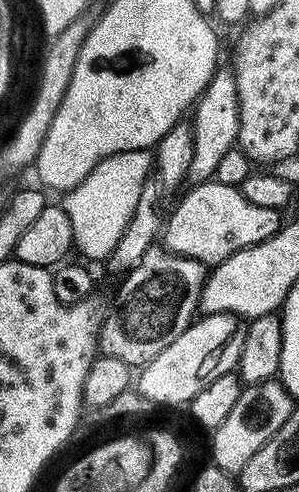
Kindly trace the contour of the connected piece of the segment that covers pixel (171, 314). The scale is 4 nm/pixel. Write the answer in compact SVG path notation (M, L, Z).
M152 246L137 266L121 277L122 285L114 296L114 305L100 320L98 352L120 358L120 362L131 366L144 366L156 358L195 319L207 275L207 265L199 260Z

